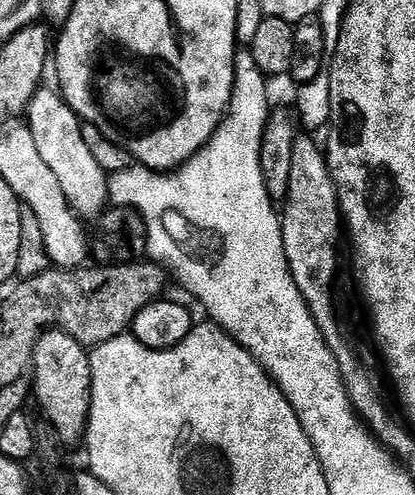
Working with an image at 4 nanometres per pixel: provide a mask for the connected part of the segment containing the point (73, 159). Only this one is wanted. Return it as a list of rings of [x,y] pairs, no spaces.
[[[40,88],[25,111],[26,125],[33,132],[33,140],[37,140],[37,149],[41,151],[45,164],[53,168],[53,176],[61,184],[61,192],[71,201],[71,208],[77,214],[100,215],[108,205],[107,179],[109,175],[97,164],[93,152],[89,152],[89,144],[85,144],[83,122],[79,115],[73,112],[62,93],[58,89]]]

